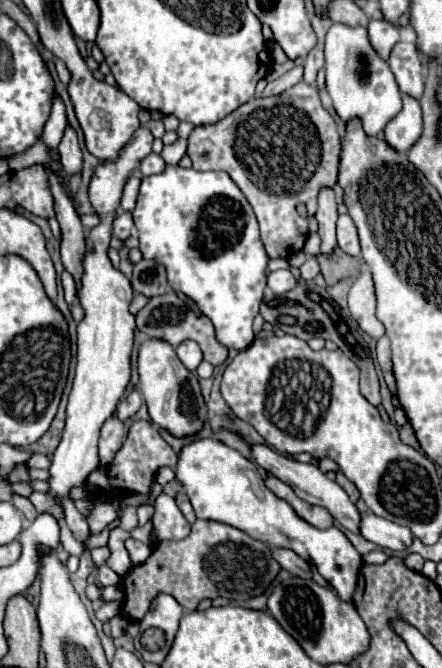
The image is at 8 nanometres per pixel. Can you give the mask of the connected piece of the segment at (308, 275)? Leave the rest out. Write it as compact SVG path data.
M307 258L307 262L299 268L303 280L313 280L319 274L319 262L317 258Z

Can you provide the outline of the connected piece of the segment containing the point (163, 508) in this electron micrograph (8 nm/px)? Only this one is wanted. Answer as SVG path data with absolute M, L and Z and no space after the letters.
M161 492L155 500L155 514L153 526L157 530L159 542L161 540L181 540L191 532L189 522L185 522L181 510L175 504L175 498Z

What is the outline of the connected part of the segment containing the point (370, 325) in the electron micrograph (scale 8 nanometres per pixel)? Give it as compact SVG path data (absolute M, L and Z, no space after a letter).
M363 270L349 290L349 310L365 334L369 334L371 338L381 338L385 334L385 328L375 316L375 304L377 300L371 272Z

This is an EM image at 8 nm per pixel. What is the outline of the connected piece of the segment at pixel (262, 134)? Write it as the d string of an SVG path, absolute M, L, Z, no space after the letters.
M299 82L297 86L285 90L277 96L251 98L241 104L227 118L209 124L195 126L189 134L187 156L193 162L195 170L223 170L239 186L239 190L249 200L261 230L261 240L269 258L291 258L297 254L307 240L307 218L297 214L297 204L305 204L309 214L317 210L317 196L323 188L333 188L337 182L339 168L339 130L331 114L323 108L317 88Z

